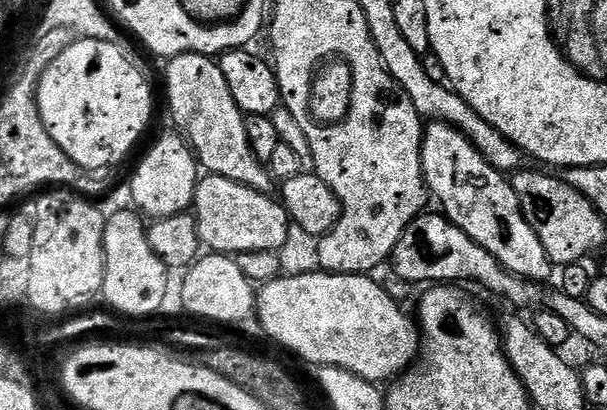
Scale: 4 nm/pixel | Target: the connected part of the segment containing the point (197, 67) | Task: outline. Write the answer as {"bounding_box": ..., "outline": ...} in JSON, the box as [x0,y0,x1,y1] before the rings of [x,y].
{"bounding_box":[166,53,272,192],"outline":[[[180,53],[170,58],[166,65],[171,115],[187,136],[200,166],[214,176],[229,178],[261,192],[270,192],[272,174],[258,159],[249,142],[246,114],[235,103],[220,64],[208,54]]]}

